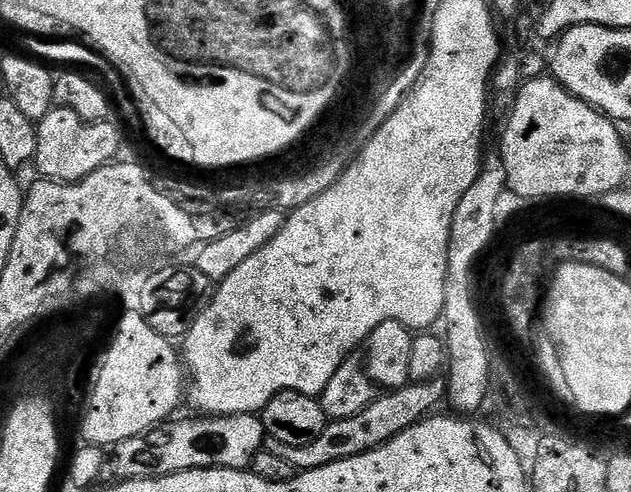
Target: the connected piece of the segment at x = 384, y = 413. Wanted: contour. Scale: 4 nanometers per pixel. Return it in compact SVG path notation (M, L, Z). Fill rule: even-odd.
M443 379L409 382L396 392L386 392L366 406L358 414L345 420L333 420L322 430L322 434L310 446L301 448L284 448L283 456L298 470L309 472L322 466L330 466L332 462L342 462L360 454L366 454L402 434L402 430L410 430L421 420L427 420L437 411L436 408L446 400L446 384Z

